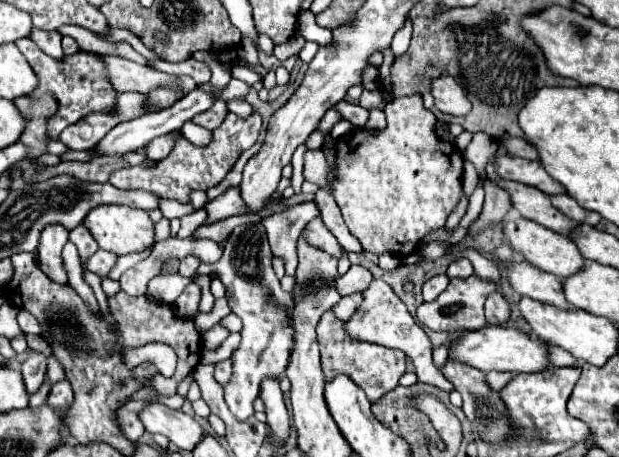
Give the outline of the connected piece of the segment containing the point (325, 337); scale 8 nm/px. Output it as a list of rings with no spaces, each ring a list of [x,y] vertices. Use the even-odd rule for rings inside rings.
[[[333,310],[325,312],[317,324],[317,342],[321,348],[321,366],[327,380],[337,374],[347,374],[359,388],[365,390],[369,402],[377,402],[385,392],[393,390],[405,374],[405,352],[395,348],[383,348],[371,342],[359,342],[343,332],[343,322],[333,314]]]

